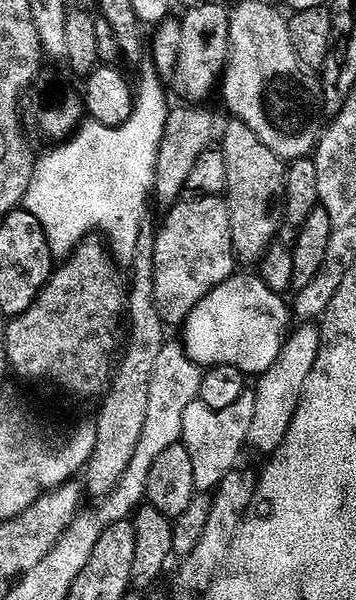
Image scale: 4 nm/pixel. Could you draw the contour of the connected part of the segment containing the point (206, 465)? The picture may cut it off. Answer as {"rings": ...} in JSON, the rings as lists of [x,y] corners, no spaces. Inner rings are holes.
{"rings":[[[252,390],[240,394],[240,402],[228,406],[228,410],[208,410],[208,406],[197,402],[184,410],[181,443],[185,444],[188,454],[192,454],[192,471],[199,493],[213,493],[222,479],[239,467],[238,459],[242,448],[247,447],[248,430],[255,414],[256,394]]]}

